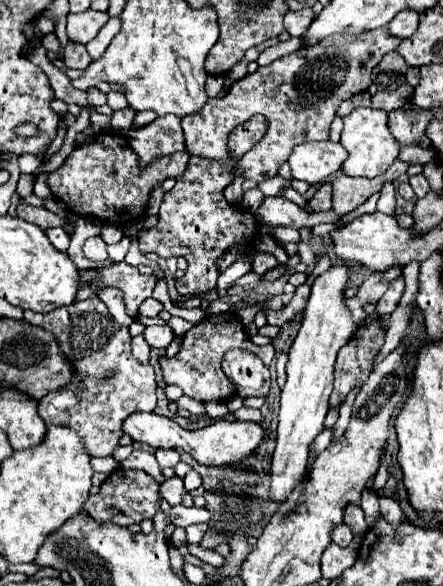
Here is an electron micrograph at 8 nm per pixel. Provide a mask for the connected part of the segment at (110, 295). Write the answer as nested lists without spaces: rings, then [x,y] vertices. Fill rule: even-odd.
[[[101,289],[99,297],[103,299],[103,303],[107,305],[109,313],[113,315],[113,319],[117,319],[117,323],[121,323],[123,327],[129,327],[133,323],[133,317],[129,317],[125,313],[125,305],[123,305],[123,295],[117,289]]]

